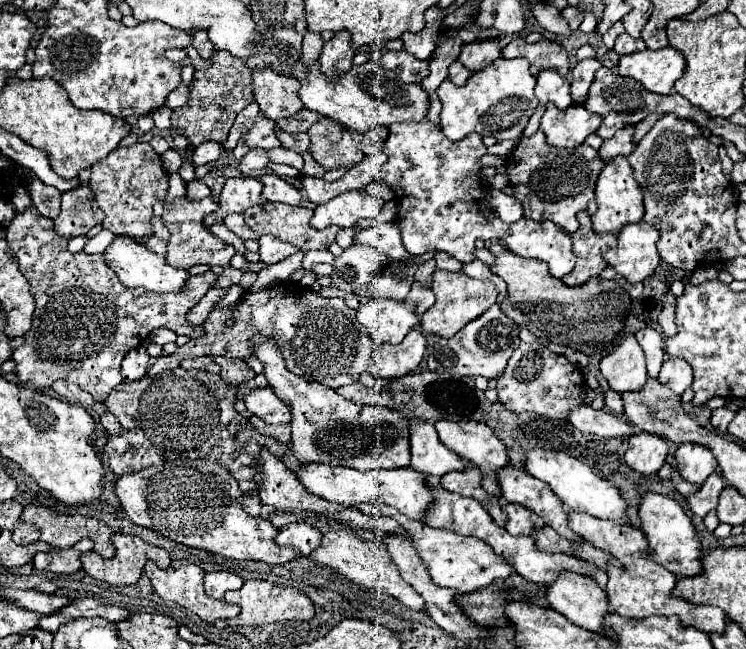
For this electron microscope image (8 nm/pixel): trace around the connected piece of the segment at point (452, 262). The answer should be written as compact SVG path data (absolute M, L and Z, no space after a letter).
M435 252L435 260L437 260L437 268L441 270L449 270L449 272L459 272L461 270L461 262L455 260L451 254L447 252Z

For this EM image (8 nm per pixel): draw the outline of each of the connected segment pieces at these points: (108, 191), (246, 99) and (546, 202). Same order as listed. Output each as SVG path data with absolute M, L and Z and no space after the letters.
M133 144L129 148L115 148L107 158L91 166L89 186L95 194L97 206L103 210L103 228L113 234L143 238L153 234L151 216L153 204L167 196L167 172L161 166L161 158L149 144Z
M223 50L213 52L211 60L213 64L207 70L195 72L189 104L175 110L171 118L173 128L181 128L193 146L199 146L207 140L213 140L223 146L235 116L255 100L251 94L251 72L241 60L233 58L229 52Z
M537 130L533 136L523 136L517 148L505 160L509 184L515 190L515 198L523 204L523 216L531 220L551 220L563 232L571 234L579 228L577 212L587 210L595 198L595 182L605 162L599 152L587 144L573 150L553 148L545 142L545 134Z

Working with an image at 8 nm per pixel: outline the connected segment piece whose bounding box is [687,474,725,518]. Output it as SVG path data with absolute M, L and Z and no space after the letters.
M711 474L705 484L695 492L695 494L689 494L687 496L687 504L691 508L691 512L695 516L705 516L709 510L713 510L719 502L719 494L721 490L725 488L723 484L723 478L719 474Z

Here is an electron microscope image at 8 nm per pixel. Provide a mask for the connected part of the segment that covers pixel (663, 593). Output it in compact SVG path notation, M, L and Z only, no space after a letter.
M569 512L569 528L581 534L587 542L595 548L607 550L613 558L617 558L625 568L609 566L609 582L607 582L607 596L613 612L627 618L647 618L647 616L679 616L681 626L693 626L701 632L723 632L727 624L727 614L715 606L693 606L687 600L675 598L671 592L677 584L677 576L671 574L667 568L651 562L647 556L647 538L635 526L615 526L615 522L599 520L589 514Z

